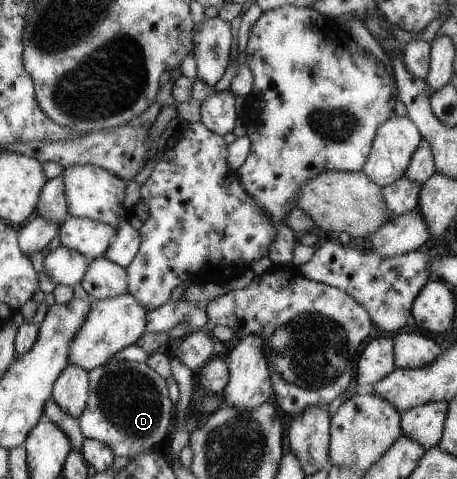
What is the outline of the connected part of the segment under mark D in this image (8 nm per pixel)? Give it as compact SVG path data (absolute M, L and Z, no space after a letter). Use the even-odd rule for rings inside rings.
M108 361L89 372L89 397L86 408L78 417L82 434L86 439L96 439L112 449L115 456L138 457L149 449L155 450L172 429L172 400L168 397L166 378L158 374L148 363L136 361Z

